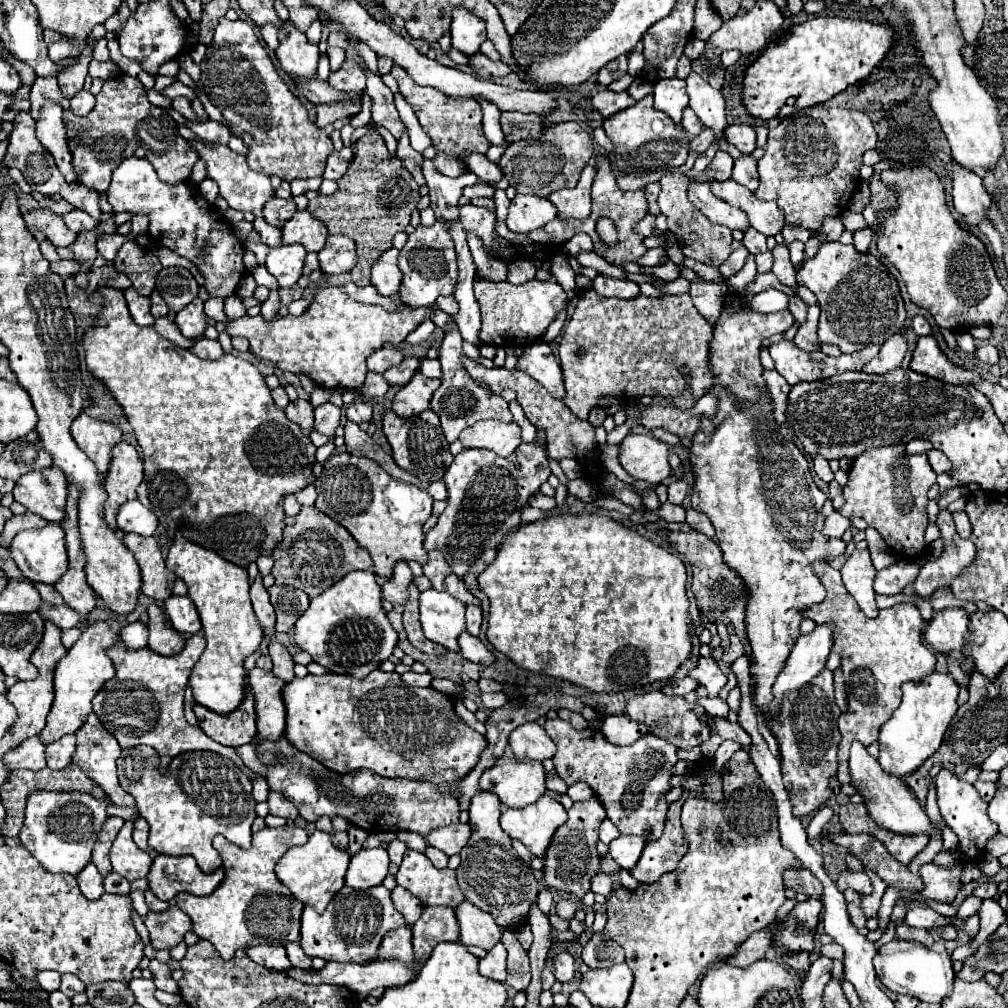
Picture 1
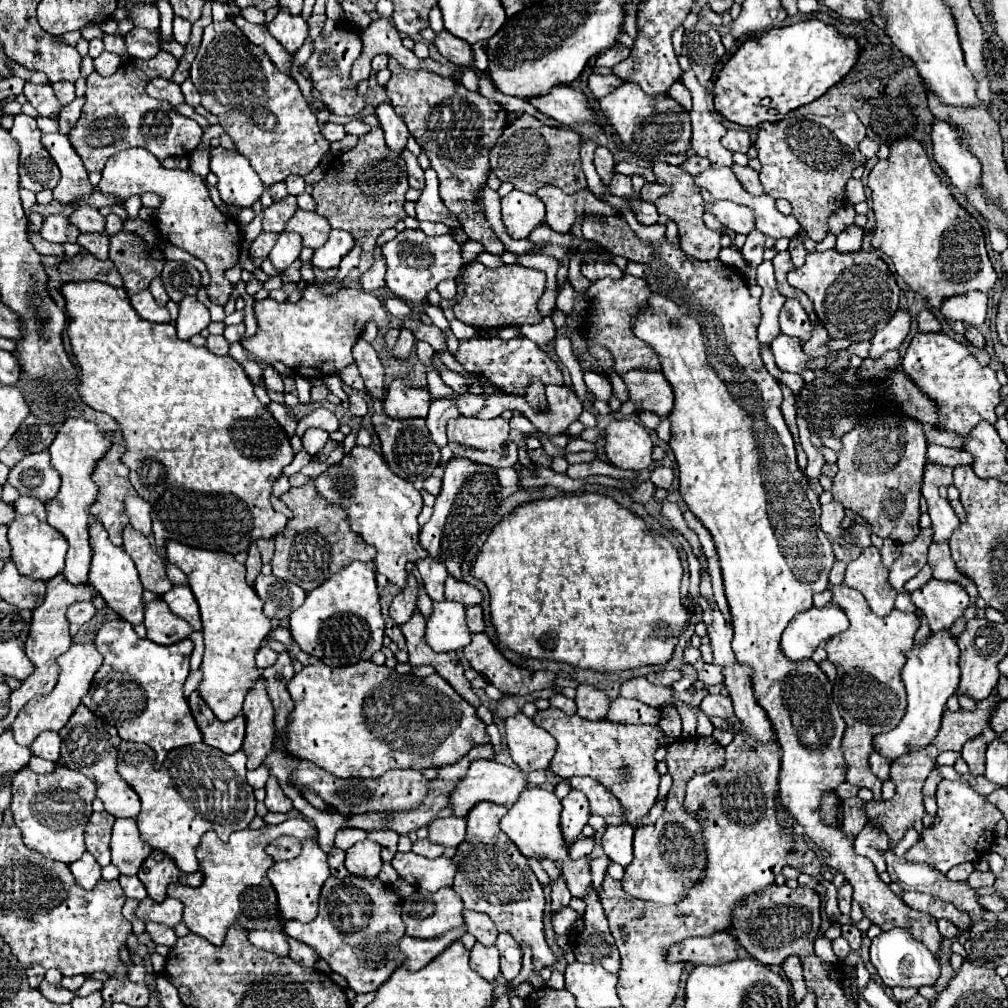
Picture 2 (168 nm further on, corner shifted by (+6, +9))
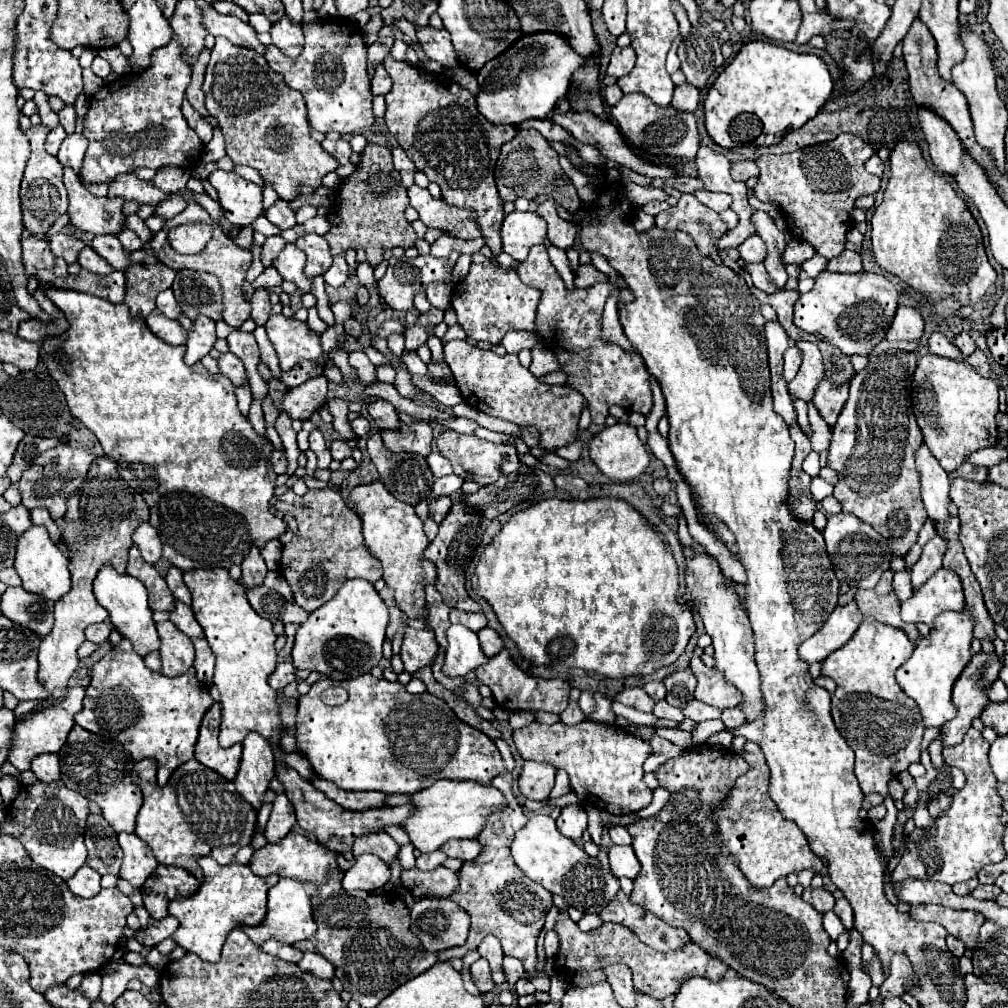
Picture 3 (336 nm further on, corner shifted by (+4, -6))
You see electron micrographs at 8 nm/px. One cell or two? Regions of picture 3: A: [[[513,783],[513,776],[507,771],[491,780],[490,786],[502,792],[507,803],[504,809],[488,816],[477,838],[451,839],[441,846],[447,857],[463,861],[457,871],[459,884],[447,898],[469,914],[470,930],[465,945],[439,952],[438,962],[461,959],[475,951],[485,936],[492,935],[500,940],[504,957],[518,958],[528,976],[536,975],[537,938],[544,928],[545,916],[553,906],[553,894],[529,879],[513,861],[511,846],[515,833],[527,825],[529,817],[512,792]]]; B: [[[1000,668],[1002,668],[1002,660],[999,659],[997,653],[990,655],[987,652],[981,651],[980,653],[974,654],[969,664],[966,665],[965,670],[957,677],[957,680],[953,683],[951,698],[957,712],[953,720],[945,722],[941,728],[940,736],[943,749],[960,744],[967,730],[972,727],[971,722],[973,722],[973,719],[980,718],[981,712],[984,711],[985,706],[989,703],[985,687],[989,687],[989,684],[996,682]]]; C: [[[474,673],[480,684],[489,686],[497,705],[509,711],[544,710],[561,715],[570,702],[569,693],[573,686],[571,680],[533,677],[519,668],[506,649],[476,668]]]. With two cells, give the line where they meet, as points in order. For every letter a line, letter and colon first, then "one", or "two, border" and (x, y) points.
A: two, border (478, 838), (481, 844), (480, 853), (474, 859), (463, 862)
B: one
C: one

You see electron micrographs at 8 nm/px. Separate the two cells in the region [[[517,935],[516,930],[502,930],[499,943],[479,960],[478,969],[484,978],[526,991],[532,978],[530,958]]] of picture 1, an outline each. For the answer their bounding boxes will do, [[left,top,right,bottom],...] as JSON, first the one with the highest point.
[[500,930,532,991],[479,941,507,983]]

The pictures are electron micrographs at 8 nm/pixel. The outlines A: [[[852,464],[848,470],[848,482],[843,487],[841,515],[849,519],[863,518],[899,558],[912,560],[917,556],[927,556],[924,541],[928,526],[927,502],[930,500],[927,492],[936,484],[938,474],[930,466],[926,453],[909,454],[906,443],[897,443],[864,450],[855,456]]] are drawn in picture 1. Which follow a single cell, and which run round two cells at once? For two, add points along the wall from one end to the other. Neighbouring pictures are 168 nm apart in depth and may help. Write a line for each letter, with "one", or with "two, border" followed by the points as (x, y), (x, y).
A: one

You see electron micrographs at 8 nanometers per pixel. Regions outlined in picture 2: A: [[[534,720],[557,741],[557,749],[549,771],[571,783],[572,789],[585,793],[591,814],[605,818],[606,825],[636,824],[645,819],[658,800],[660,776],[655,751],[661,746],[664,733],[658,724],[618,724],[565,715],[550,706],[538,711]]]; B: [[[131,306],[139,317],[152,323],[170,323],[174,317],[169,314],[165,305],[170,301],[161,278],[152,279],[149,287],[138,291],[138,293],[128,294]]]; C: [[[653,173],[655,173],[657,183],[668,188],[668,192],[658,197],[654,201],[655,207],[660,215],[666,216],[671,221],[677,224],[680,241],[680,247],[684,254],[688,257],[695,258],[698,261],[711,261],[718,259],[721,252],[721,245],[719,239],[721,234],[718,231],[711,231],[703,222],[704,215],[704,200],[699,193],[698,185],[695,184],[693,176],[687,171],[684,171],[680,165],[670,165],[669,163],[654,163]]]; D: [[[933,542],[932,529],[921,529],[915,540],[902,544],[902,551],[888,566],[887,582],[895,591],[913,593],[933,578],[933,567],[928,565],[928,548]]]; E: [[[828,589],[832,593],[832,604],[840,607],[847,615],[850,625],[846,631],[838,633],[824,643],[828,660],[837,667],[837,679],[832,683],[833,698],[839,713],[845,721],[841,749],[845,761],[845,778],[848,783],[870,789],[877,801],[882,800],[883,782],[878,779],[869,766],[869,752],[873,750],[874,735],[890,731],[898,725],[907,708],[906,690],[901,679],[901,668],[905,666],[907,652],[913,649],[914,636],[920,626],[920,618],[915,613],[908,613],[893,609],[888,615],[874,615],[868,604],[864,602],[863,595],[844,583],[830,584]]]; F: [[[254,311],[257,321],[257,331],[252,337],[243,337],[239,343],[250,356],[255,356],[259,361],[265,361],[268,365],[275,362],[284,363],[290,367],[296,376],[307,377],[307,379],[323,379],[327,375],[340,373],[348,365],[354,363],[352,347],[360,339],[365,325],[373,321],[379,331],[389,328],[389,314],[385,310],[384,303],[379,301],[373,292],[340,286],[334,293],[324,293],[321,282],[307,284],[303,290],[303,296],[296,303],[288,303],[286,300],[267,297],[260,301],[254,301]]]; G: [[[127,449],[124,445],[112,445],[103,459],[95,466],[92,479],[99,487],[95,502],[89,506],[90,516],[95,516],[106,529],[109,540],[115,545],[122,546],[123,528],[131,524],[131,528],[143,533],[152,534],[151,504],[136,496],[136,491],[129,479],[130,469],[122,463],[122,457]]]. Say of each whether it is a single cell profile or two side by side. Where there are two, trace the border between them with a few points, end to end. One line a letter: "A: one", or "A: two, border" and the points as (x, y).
A: two, border (568, 780), (573, 775), (585, 775), (600, 782), (620, 803), (625, 822)
B: two, border (148, 287), (152, 297), (160, 305), (164, 306)
C: one
D: two, border (926, 564), (903, 586), (904, 589)
E: one
F: one
G: two, border (135, 496), (129, 495), (123, 502), (124, 513), (129, 523)

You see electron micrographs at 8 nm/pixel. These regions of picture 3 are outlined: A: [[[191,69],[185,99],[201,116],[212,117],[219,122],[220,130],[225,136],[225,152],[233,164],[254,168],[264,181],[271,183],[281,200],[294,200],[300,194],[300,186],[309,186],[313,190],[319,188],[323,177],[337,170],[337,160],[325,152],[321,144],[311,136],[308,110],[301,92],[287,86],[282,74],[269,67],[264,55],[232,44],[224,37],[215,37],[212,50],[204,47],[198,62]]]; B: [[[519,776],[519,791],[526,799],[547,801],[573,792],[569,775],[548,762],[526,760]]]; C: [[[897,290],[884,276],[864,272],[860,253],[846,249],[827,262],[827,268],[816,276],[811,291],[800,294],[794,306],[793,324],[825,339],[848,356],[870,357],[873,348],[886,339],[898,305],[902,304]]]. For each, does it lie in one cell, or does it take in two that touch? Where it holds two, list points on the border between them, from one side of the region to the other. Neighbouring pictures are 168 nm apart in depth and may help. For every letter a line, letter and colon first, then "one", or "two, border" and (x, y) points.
A: two, border (210, 50), (201, 84), (201, 89), (205, 95), (205, 107), (210, 116)
B: two, border (556, 769), (555, 781), (549, 793), (550, 797)
C: two, border (824, 270), (844, 272), (863, 272)

